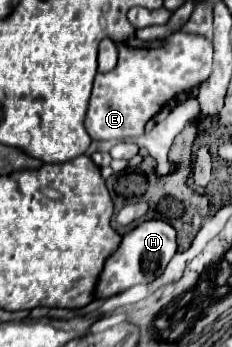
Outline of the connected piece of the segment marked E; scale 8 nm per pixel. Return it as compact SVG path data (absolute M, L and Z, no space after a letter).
M172 32L166 38L140 42L136 38L116 42L118 64L114 70L94 78L90 106L86 112L86 132L92 140L126 140L140 136L144 124L156 116L168 100L190 92L210 76L213 66L212 40L190 32Z

